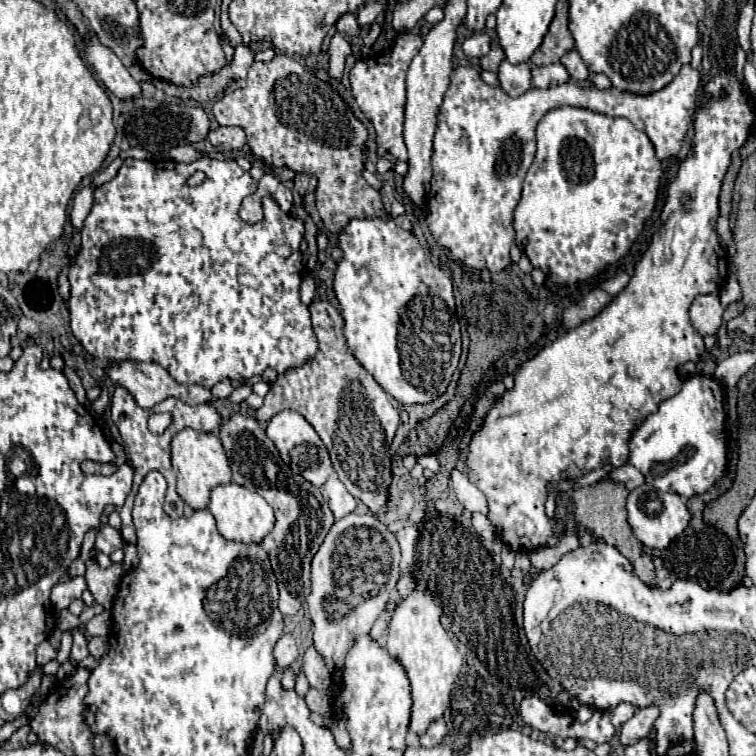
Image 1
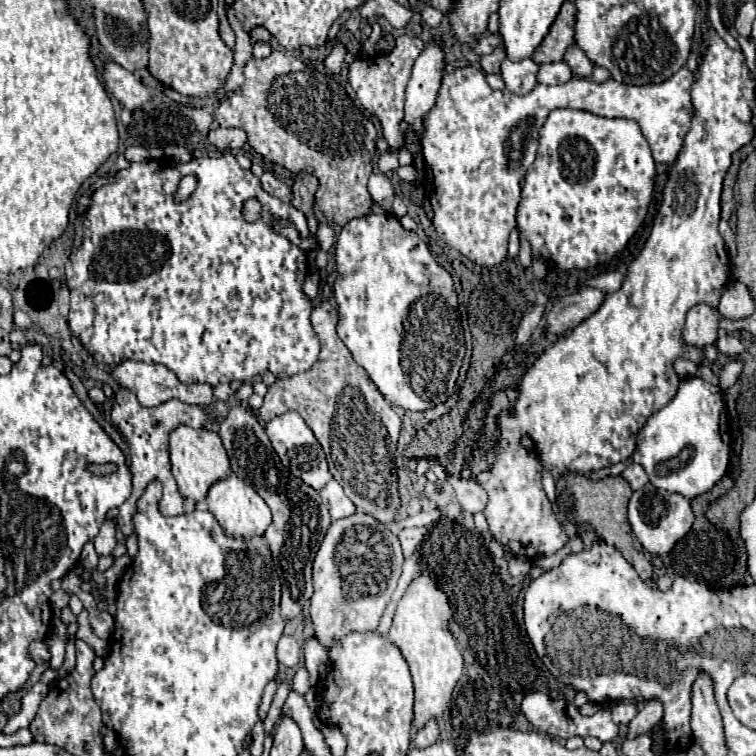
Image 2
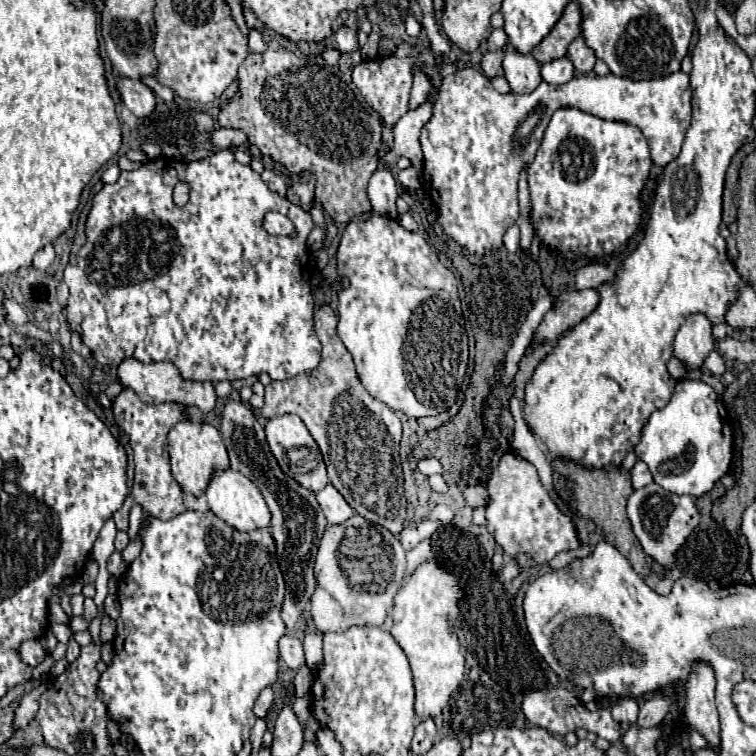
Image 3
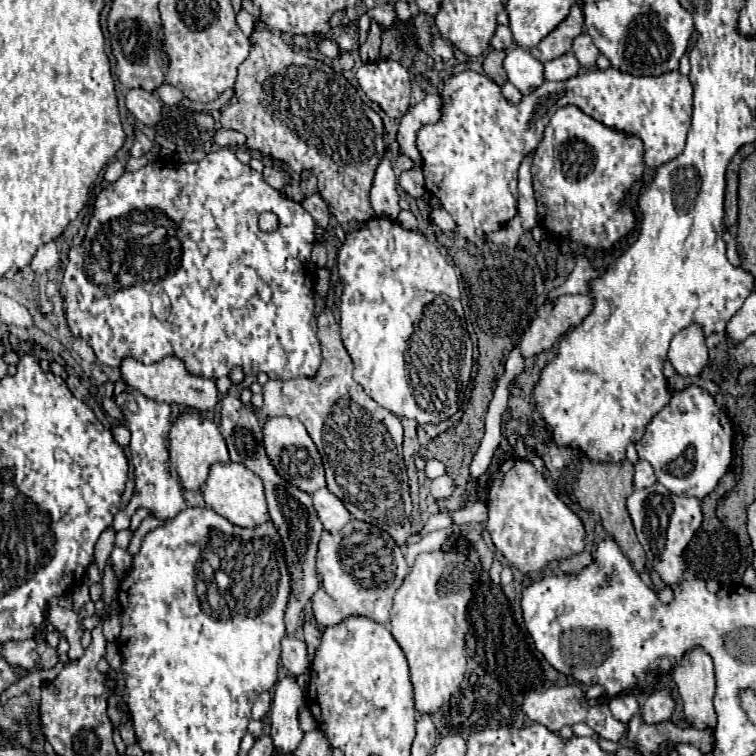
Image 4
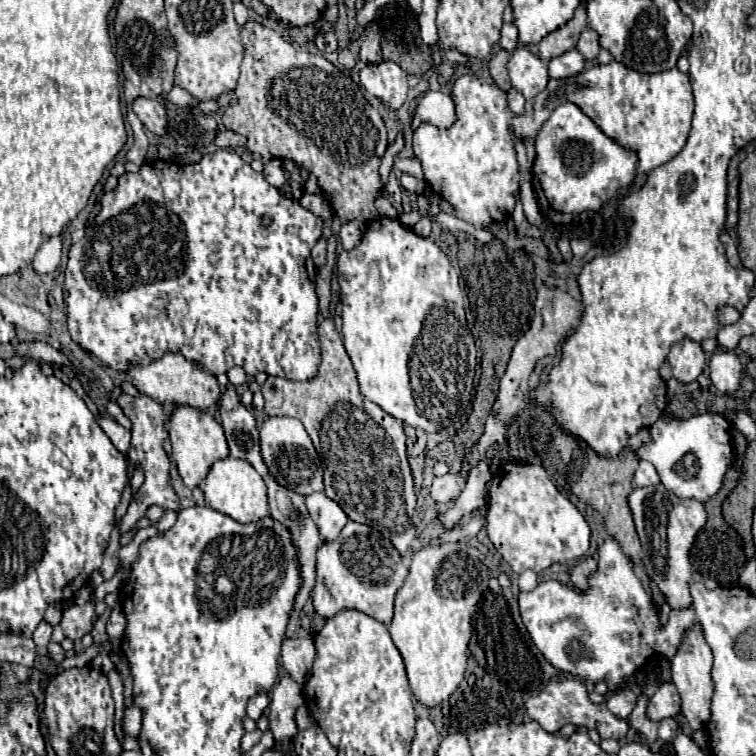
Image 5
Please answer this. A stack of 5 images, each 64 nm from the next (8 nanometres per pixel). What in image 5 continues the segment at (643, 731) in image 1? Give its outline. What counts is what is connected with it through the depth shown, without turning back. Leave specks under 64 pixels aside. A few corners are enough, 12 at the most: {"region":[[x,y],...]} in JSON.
{"region":[[664,682],[650,698],[648,716],[664,720],[680,712],[680,694]]}

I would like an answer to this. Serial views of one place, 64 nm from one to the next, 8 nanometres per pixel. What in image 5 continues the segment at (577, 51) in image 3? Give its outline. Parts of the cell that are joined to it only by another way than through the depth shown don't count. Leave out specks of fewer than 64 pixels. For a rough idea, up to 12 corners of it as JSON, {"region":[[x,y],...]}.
{"region":[[586,28],[576,44],[586,62],[600,52],[598,34]]}

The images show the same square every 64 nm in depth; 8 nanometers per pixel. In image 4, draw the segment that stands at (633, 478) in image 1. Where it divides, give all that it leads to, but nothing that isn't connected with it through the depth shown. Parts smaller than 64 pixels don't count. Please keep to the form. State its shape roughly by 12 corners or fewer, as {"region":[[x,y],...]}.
{"region":[[638,460],[634,468],[634,486],[656,484],[652,464]]}

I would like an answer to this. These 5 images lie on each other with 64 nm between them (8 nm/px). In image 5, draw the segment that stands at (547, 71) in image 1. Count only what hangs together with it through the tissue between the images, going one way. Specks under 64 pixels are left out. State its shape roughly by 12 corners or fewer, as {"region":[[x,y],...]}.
{"region":[[574,48],[548,62],[550,78],[568,78],[584,70],[586,60]]}

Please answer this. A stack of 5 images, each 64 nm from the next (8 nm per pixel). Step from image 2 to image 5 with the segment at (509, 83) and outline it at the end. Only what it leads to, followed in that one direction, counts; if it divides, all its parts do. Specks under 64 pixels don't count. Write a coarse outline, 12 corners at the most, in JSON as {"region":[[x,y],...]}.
{"region":[[518,46],[508,62],[512,86],[532,100],[550,76],[548,62]]}

